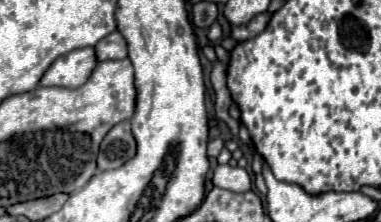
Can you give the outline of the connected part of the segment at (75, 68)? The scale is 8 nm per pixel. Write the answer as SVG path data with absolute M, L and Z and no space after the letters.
M79 48L65 56L59 56L43 74L41 86L65 86L79 88L87 82L97 64L93 48Z

